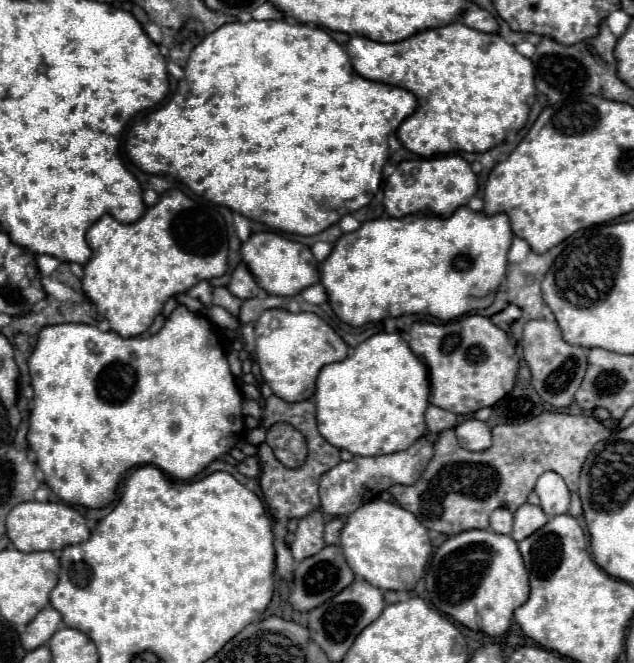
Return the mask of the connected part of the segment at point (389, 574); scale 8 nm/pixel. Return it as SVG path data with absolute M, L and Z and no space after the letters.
M374 499L348 515L340 545L350 569L354 569L360 579L378 589L394 591L412 591L432 553L428 529L410 511L382 499Z

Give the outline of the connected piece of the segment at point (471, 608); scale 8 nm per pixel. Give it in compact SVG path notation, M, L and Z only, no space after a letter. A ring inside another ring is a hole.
M470 529L458 535L450 535L434 553L430 569L426 573L426 589L430 593L432 605L452 619L460 621L472 631L484 631L490 637L504 635L512 623L512 613L530 595L528 573L518 551L518 543L510 535L500 535L490 529Z

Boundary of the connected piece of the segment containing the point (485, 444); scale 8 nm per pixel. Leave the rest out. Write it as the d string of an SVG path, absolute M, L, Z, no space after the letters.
M468 419L468 421L460 423L454 431L456 431L458 443L462 445L462 449L484 451L484 449L488 449L492 445L490 427L480 419Z

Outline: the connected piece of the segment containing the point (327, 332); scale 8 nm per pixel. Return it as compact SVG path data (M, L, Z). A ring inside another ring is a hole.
M268 309L254 325L256 329L256 361L260 365L264 381L274 395L284 401L306 401L314 395L316 377L328 363L344 361L348 345L336 335L336 331L320 319L316 313L290 313L284 309Z

